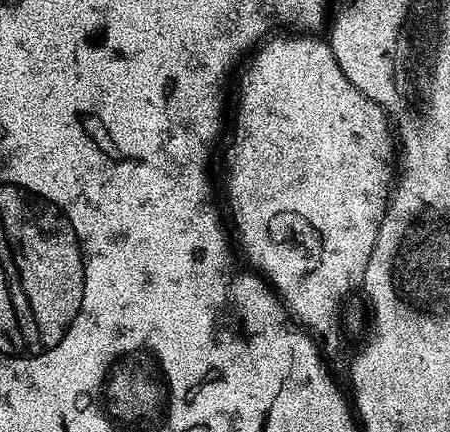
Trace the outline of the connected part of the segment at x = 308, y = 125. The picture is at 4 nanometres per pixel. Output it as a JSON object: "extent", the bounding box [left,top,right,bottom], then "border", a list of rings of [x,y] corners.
{"extent":[225,33,395,352],"border":[[[313,33],[296,34],[285,35],[282,39],[266,38],[252,52],[248,60],[249,68],[241,75],[241,84],[237,87],[237,120],[233,123],[233,136],[230,137],[229,148],[225,151],[225,195],[229,198],[229,215],[233,218],[232,230],[235,232],[236,242],[237,239],[241,242],[242,253],[258,267],[254,268],[277,292],[290,316],[304,330],[316,336],[324,350],[329,352],[341,343],[341,327],[337,324],[341,319],[341,302],[348,297],[352,287],[362,286],[371,249],[375,249],[375,237],[387,206],[387,184],[390,182],[388,163],[389,158],[392,155],[394,158],[395,155],[395,139],[390,131],[389,116],[375,101],[371,101],[371,97],[359,93],[359,89],[351,85],[351,81],[347,81],[328,42],[324,38],[316,39],[318,36]]]}

